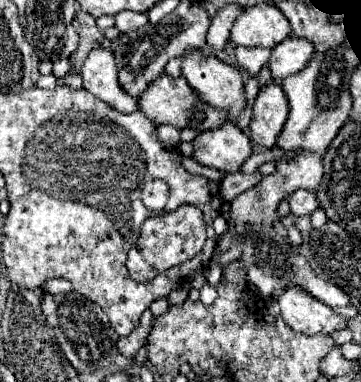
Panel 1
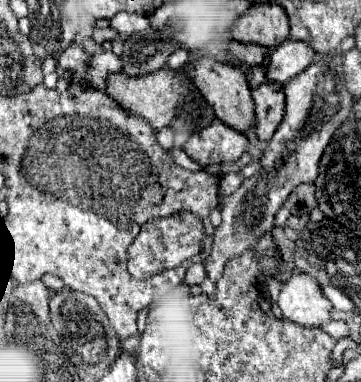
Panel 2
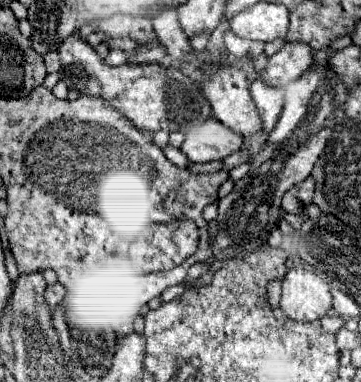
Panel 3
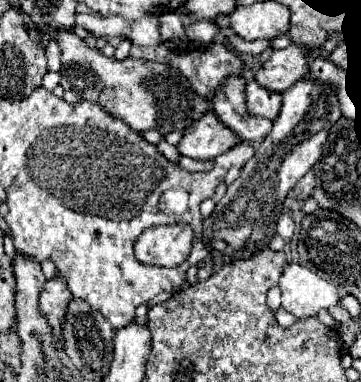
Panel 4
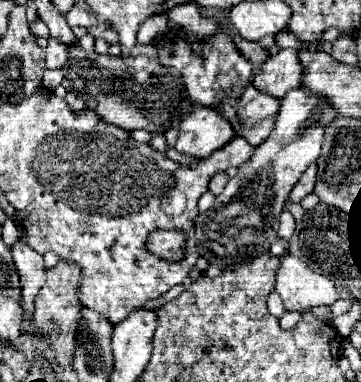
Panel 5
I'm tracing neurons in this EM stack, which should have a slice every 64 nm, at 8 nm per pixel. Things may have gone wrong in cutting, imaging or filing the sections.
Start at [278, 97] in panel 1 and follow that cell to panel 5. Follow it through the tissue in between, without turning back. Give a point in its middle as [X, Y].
[254, 105]

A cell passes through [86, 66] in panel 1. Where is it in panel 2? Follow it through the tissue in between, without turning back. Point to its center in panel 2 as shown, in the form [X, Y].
[101, 66]

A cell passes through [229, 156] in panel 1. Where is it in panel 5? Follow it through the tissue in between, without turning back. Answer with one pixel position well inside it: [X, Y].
[202, 134]

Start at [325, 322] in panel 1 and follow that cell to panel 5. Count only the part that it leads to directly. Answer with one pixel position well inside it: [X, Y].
[301, 290]

